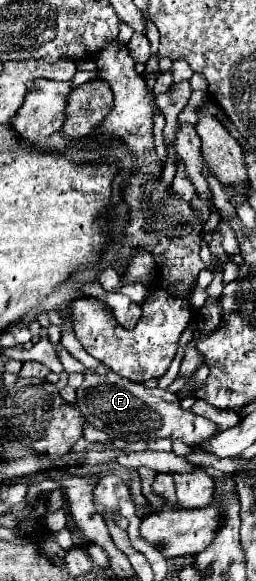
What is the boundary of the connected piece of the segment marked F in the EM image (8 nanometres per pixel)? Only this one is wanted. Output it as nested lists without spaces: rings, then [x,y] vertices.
[[[107,366],[85,372],[83,384],[77,388],[77,408],[89,424],[107,432],[111,438],[123,440],[155,440],[155,438],[181,438],[189,446],[203,446],[219,434],[217,426],[203,416],[183,410],[179,398],[169,390],[147,388],[133,380],[125,380]]]

